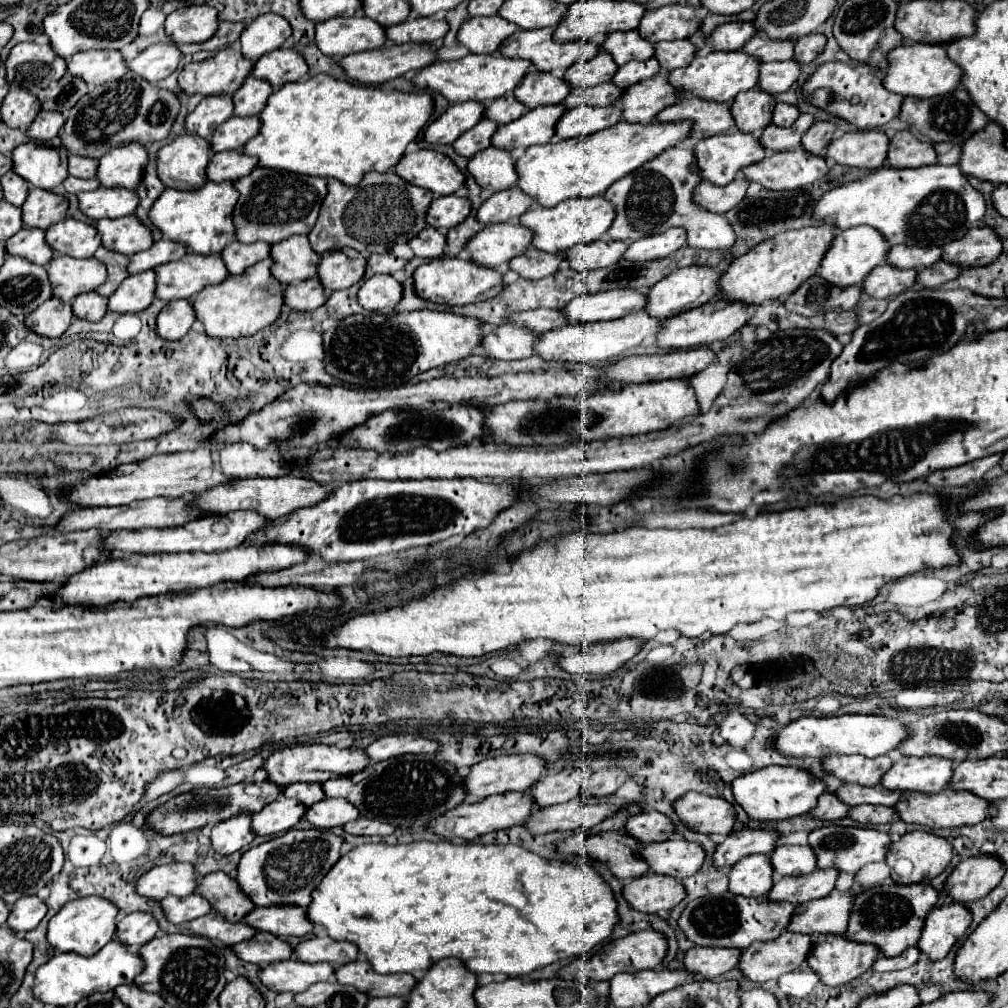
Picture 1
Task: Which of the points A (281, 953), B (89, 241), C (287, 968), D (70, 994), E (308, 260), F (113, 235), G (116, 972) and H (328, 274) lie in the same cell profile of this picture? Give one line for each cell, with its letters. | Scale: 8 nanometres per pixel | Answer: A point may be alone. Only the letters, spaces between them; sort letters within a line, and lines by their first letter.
A
B
C
D G
E
F
H

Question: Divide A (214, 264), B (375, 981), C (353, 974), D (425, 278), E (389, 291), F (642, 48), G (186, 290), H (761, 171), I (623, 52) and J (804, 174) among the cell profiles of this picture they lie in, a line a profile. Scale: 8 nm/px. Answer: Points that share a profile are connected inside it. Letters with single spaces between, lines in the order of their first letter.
A G
B C
D
E
F I
H J

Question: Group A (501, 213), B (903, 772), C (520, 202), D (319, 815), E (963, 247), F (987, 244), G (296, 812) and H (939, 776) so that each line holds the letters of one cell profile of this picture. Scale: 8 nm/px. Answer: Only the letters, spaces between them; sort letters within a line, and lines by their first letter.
A C
B H
D
E F
G

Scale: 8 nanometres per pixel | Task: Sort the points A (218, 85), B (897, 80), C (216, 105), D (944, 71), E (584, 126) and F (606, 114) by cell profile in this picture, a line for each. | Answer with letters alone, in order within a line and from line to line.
A
B D
C
E F

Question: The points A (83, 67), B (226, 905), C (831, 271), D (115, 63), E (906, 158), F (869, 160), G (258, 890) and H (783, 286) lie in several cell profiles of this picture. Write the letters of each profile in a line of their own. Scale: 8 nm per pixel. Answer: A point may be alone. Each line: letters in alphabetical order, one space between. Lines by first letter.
A D
B
C
E
F
G
H

